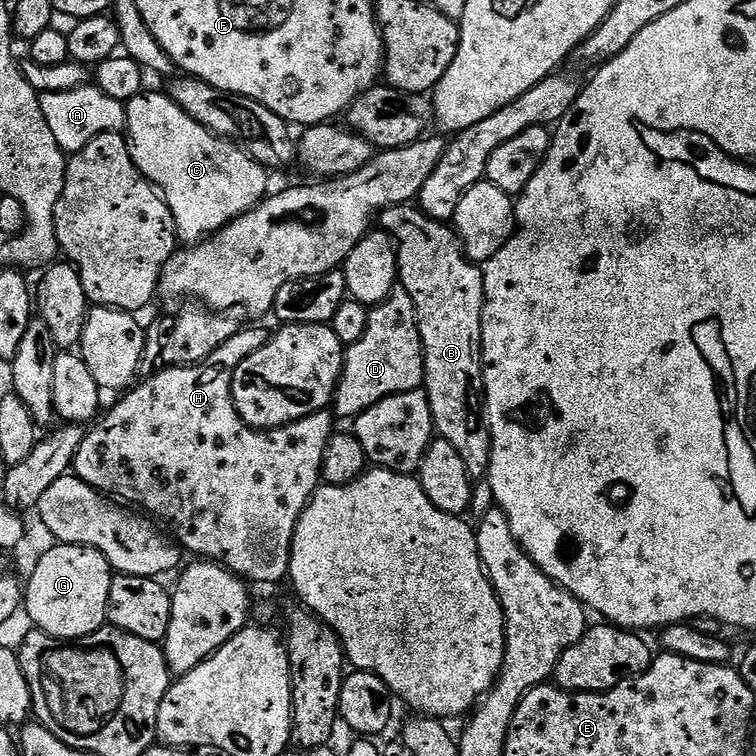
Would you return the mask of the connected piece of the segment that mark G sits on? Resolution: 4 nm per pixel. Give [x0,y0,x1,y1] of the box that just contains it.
[23,543,114,642]

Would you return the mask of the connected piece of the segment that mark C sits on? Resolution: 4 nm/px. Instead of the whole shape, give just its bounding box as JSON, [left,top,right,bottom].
[126,90,270,246]

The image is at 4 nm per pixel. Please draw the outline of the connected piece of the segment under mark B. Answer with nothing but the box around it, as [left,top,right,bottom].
[378,203,492,478]

